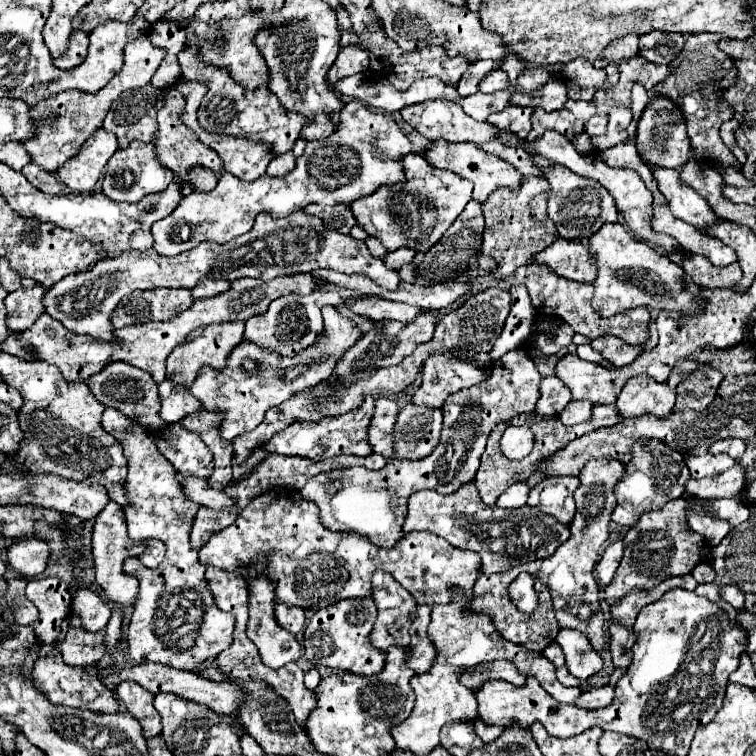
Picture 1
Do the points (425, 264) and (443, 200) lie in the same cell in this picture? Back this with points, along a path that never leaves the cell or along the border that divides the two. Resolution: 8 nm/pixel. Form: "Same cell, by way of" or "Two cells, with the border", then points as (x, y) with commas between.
Two cells, with the border (420, 253), (429, 251), (430, 247), (435, 245), (452, 226), (452, 223), (456, 222), (458, 215), (464, 211), (466, 205), (473, 200)

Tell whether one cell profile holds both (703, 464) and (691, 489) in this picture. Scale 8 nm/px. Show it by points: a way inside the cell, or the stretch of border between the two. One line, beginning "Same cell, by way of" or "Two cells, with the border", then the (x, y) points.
Two cells, with the border (691, 480), (700, 480), (710, 478), (711, 476), (719, 475), (720, 473), (727, 471), (727, 468), (732, 468), (737, 462)

